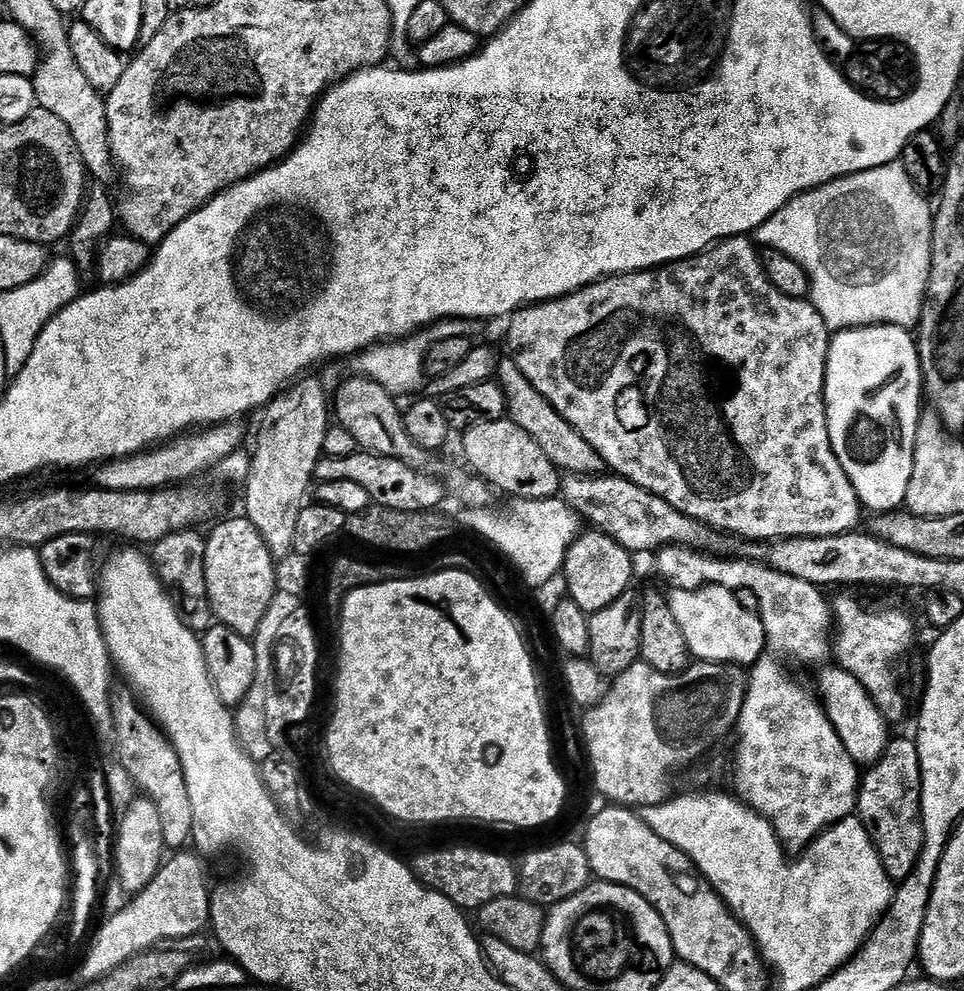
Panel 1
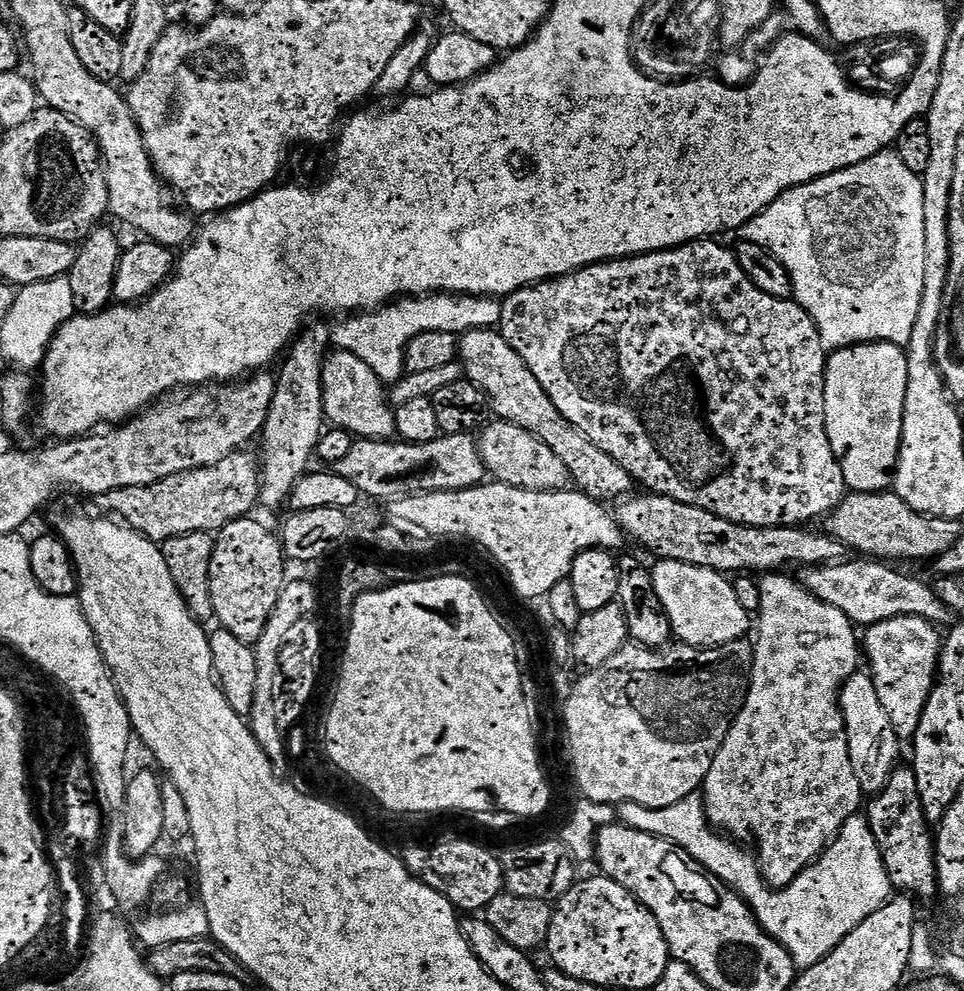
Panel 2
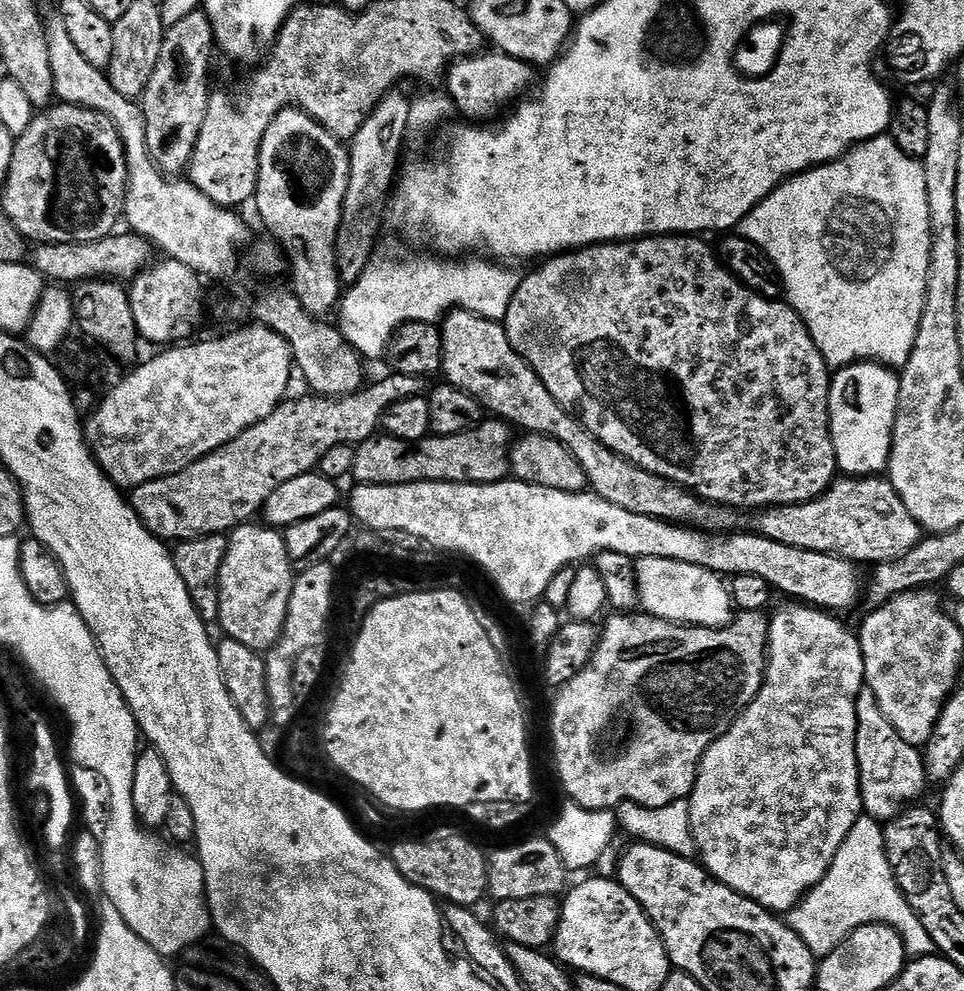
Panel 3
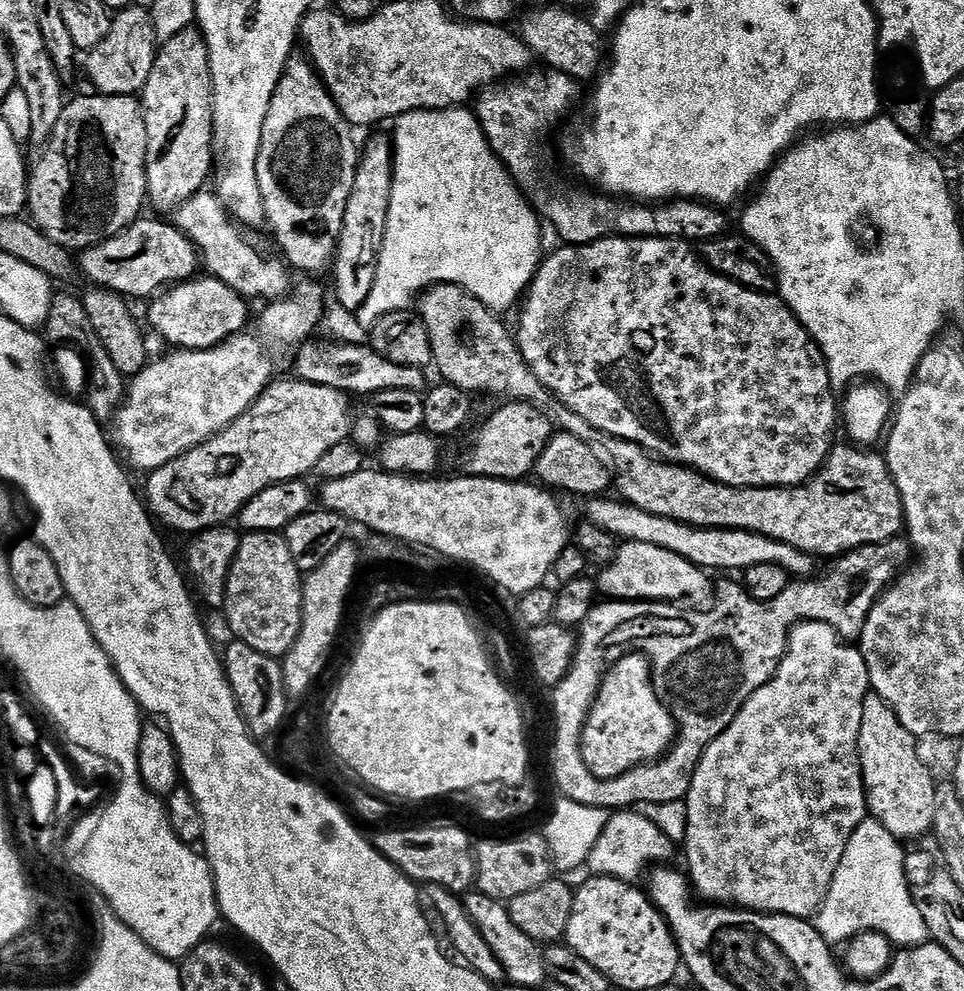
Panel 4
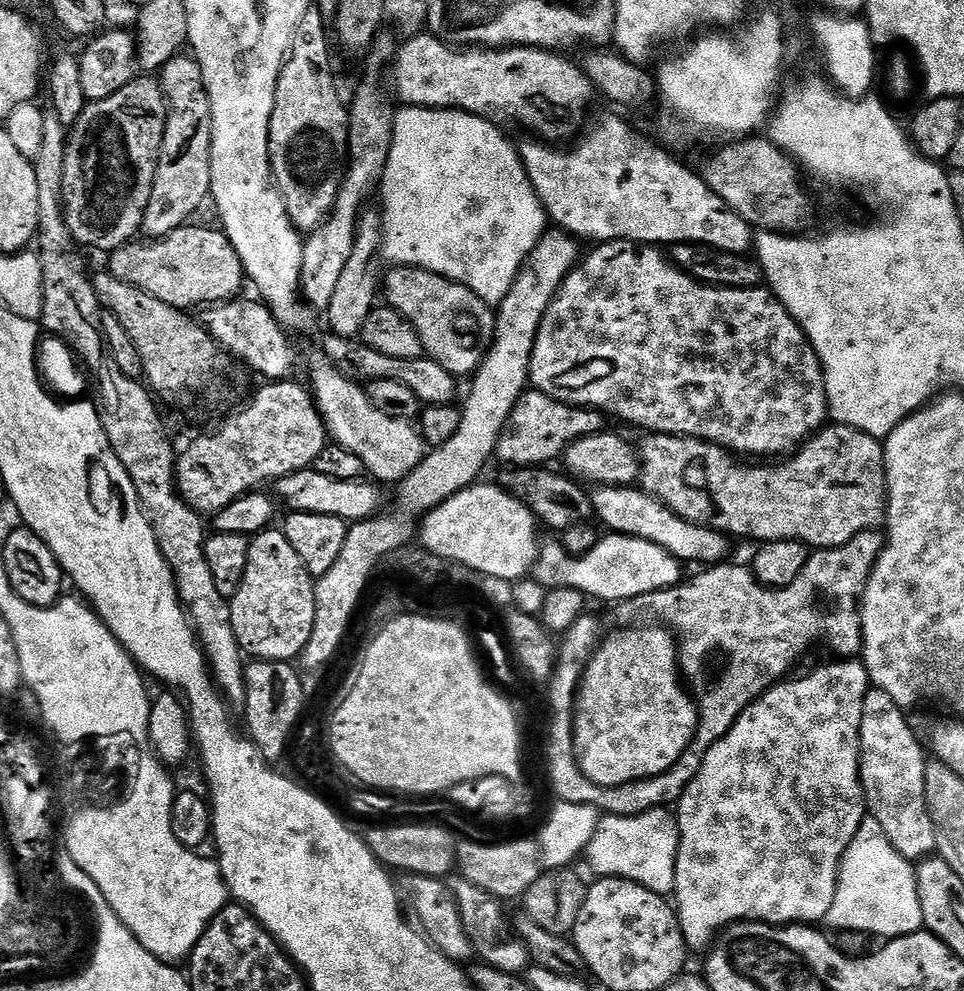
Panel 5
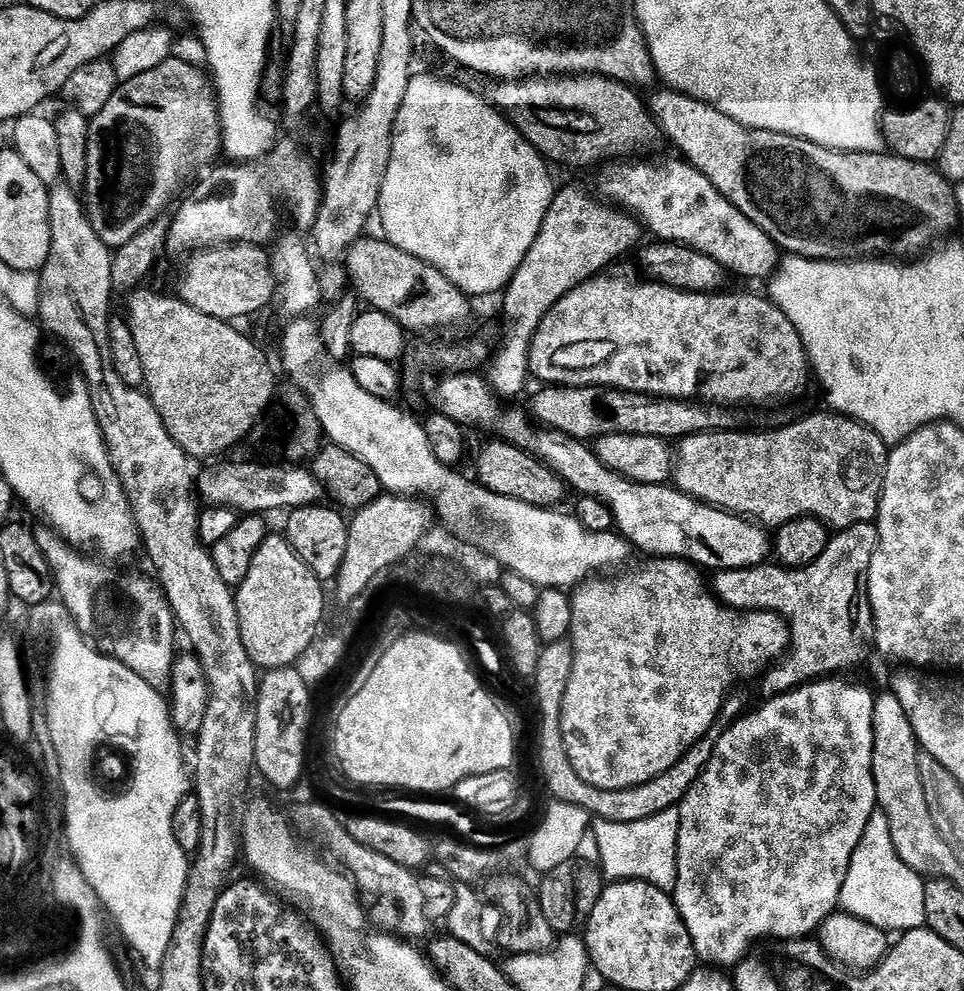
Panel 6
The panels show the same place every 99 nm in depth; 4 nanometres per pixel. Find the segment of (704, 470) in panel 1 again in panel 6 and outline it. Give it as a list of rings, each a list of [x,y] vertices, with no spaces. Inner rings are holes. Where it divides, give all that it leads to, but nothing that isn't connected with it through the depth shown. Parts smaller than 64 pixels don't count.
[[[612,266],[600,272],[594,278],[582,282],[566,298],[559,300],[542,318],[538,330],[530,346],[529,373],[536,376],[544,386],[559,386],[561,388],[618,388],[622,392],[637,392],[643,396],[658,396],[666,400],[682,400],[699,402],[704,406],[712,404],[749,404],[752,408],[776,408],[779,404],[788,404],[796,400],[808,388],[808,383],[813,383],[814,369],[808,360],[808,351],[798,334],[794,330],[794,322],[778,310],[778,306],[767,295],[755,296],[752,292],[732,292],[725,290],[715,296],[710,294],[694,294],[671,288],[665,284],[649,282],[647,279],[636,280],[636,272],[632,268],[618,268]]]

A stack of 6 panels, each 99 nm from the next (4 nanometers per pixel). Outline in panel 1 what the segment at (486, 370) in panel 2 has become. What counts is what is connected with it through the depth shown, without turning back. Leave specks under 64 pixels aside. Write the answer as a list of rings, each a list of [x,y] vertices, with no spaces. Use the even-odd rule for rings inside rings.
[[[515,366],[509,367],[509,372],[502,379],[502,387],[508,398],[507,415],[519,428],[531,434],[561,473],[595,476],[605,471],[606,465],[602,457],[552,409],[548,401],[534,391],[528,379]]]

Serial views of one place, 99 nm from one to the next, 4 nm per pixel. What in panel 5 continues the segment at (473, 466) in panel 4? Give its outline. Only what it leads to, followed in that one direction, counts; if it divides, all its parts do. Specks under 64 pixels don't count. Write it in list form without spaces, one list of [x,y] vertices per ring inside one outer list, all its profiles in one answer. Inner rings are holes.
[[[526,390],[518,398],[506,426],[500,431],[495,459],[513,469],[551,465],[551,460],[559,461],[569,444],[578,438],[605,431],[604,420],[605,413],[598,412],[595,408],[577,408],[575,404],[555,400],[545,392]]]

